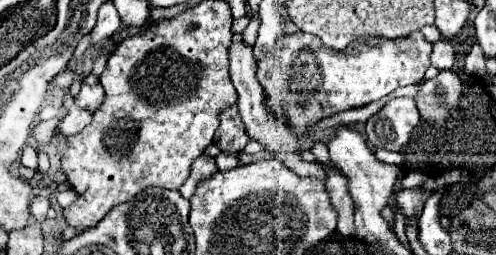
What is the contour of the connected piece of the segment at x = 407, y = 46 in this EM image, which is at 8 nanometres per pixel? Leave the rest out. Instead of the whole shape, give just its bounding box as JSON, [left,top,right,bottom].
[258,30,432,130]

